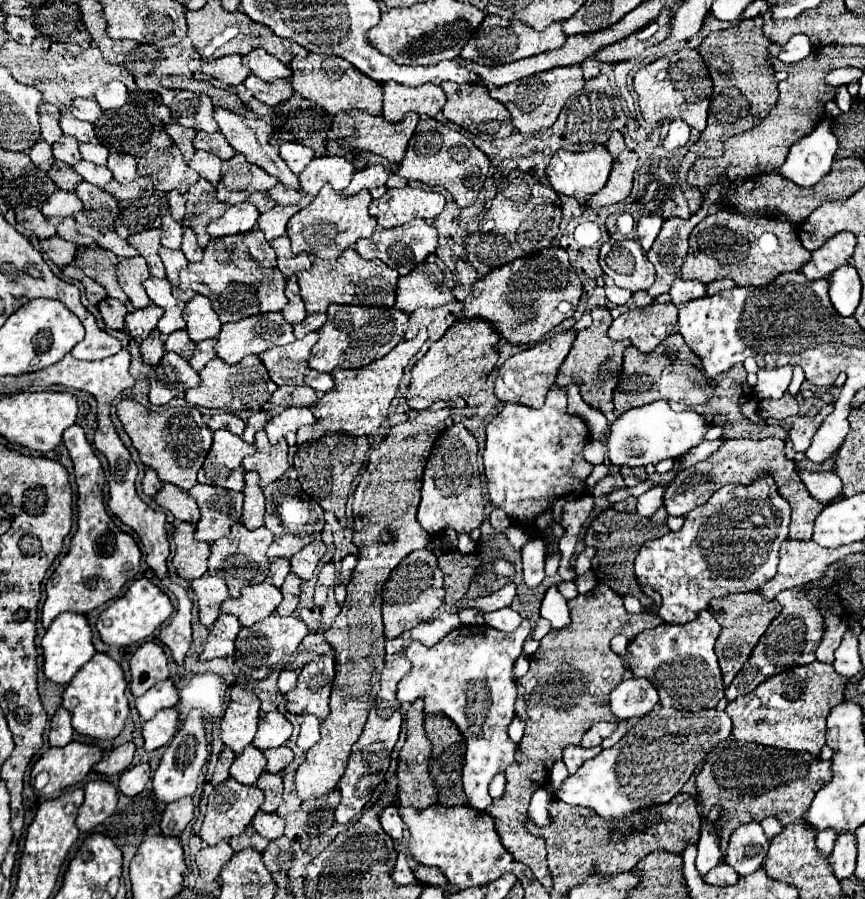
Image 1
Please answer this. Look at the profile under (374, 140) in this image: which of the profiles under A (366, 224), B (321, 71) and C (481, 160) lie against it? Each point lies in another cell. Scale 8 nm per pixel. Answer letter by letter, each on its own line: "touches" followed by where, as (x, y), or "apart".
A: apart
B: touches (359, 108)
C: touches (409, 140)

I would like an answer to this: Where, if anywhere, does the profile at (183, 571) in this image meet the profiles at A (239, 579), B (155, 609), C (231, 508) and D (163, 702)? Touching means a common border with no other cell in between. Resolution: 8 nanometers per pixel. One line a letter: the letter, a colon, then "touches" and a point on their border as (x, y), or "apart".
A: touches (207, 558)
B: apart
C: touches (198, 540)
D: apart

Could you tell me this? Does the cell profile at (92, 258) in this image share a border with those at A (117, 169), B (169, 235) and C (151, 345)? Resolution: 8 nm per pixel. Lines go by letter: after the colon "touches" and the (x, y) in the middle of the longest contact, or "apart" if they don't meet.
A: apart
B: apart
C: apart

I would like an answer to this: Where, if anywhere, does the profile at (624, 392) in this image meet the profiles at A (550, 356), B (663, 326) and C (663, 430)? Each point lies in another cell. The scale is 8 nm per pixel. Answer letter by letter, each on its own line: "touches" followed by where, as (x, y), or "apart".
A: apart
B: touches (640, 350)
C: touches (633, 407)

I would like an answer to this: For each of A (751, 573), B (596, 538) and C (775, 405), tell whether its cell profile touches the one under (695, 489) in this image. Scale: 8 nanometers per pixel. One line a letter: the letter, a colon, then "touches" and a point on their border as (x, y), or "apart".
A: touches (750, 485)
B: touches (665, 509)
C: apart

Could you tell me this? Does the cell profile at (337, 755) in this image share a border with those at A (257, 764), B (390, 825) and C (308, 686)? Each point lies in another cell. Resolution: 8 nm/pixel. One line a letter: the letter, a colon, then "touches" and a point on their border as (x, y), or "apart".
A: apart
B: apart
C: touches (330, 690)

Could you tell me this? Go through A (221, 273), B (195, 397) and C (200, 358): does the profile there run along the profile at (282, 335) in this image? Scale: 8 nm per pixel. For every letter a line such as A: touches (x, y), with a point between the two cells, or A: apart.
A: touches (251, 316)
B: touches (237, 362)
C: touches (214, 347)

